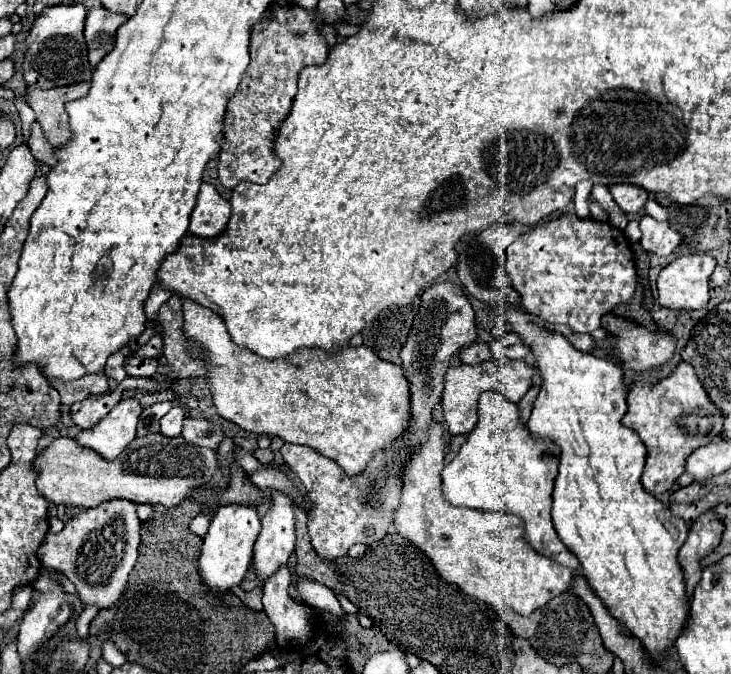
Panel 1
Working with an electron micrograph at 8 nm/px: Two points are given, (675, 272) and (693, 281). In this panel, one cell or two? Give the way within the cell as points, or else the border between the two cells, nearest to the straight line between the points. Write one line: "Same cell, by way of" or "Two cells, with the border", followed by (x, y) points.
Same cell, by way of (686, 275)

